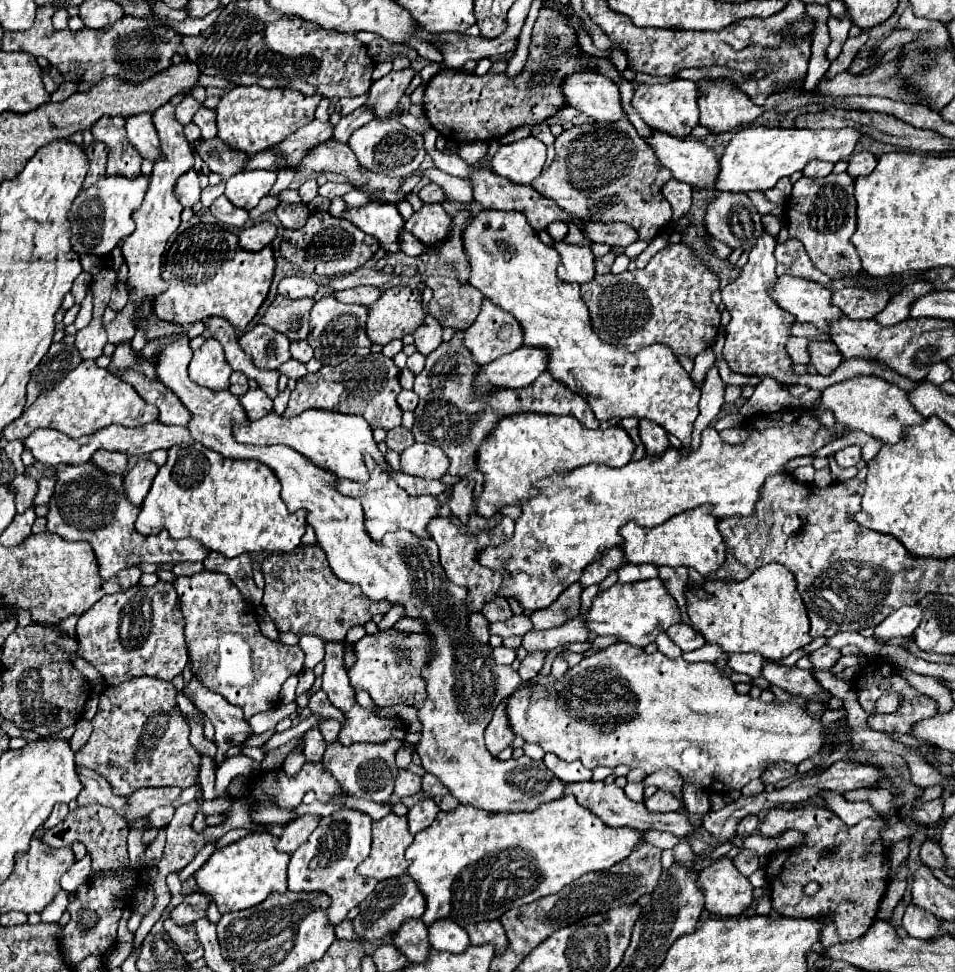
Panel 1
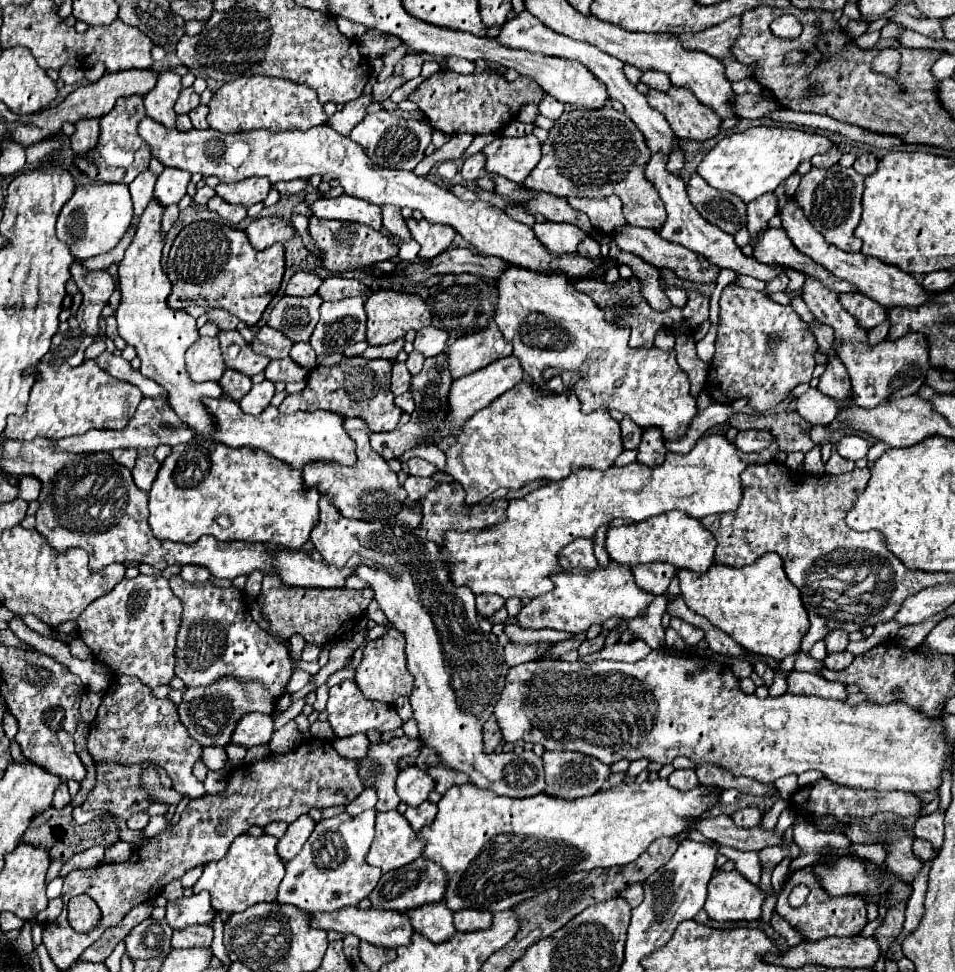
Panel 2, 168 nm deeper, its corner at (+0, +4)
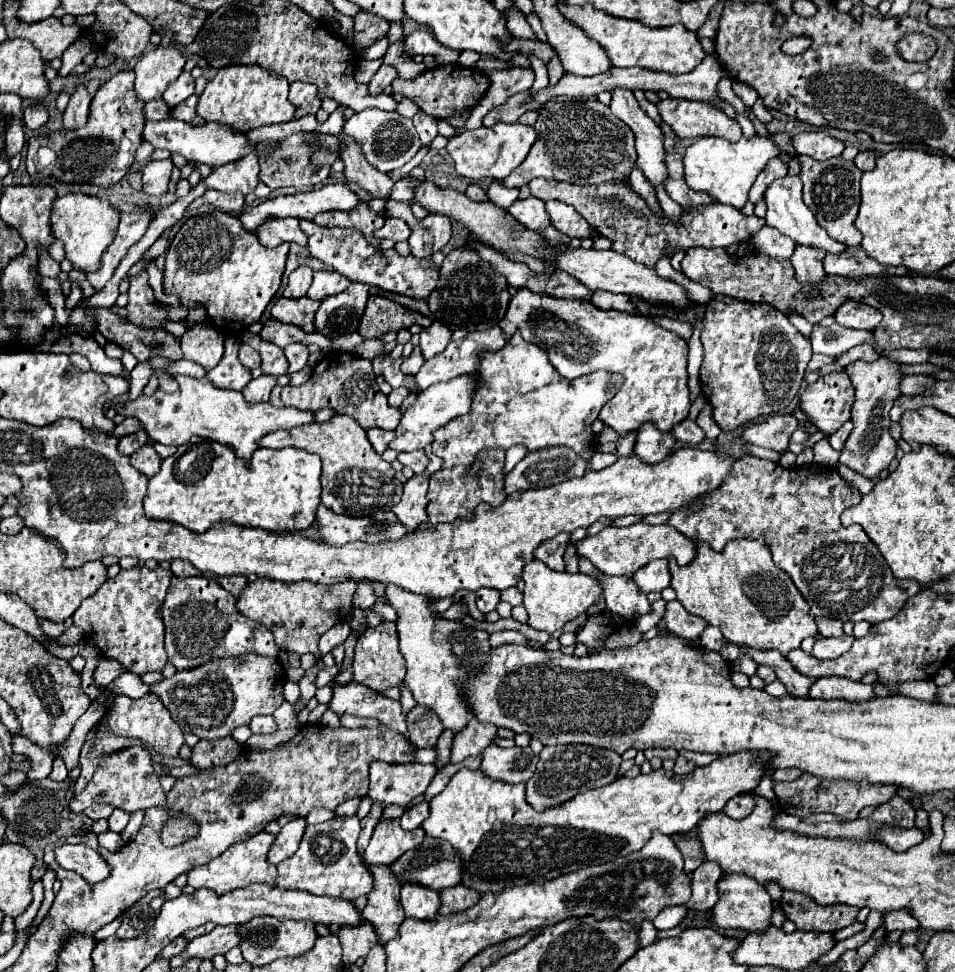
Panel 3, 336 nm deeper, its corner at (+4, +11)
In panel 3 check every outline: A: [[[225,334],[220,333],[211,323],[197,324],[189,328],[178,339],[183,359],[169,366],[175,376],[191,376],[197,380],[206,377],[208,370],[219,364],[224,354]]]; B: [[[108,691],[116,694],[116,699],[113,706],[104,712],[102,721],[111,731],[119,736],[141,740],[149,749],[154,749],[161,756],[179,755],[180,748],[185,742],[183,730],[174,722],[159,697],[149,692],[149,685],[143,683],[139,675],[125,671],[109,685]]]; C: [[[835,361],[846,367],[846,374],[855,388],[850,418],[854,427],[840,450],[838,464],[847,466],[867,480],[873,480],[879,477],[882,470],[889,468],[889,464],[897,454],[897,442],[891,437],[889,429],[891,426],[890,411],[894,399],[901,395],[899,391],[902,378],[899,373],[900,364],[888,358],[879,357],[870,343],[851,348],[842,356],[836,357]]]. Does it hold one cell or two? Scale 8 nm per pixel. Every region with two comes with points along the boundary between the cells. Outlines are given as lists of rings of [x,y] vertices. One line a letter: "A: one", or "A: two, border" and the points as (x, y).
A: two, border (183, 359), (191, 359), (199, 363), (207, 371)
B: two, border (150, 693), (140, 698), (133, 698), (122, 694), (116, 695)
C: two, border (879, 358), (875, 361), (853, 361), (845, 366)

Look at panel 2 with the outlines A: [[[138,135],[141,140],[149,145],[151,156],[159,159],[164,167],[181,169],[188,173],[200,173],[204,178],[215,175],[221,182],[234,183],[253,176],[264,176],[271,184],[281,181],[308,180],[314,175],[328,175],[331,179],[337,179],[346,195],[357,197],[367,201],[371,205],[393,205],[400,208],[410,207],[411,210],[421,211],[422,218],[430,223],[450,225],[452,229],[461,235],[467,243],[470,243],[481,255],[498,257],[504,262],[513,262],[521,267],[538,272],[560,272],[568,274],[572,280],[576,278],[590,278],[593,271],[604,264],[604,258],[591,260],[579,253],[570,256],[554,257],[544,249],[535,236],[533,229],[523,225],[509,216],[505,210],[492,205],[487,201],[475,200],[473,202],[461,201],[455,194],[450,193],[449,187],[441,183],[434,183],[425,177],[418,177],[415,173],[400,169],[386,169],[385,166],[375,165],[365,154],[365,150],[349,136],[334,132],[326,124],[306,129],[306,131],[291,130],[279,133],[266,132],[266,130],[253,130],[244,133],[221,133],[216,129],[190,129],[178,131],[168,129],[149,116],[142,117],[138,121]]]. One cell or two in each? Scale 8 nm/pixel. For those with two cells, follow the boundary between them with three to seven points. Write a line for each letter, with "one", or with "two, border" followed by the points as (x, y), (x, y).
A: one

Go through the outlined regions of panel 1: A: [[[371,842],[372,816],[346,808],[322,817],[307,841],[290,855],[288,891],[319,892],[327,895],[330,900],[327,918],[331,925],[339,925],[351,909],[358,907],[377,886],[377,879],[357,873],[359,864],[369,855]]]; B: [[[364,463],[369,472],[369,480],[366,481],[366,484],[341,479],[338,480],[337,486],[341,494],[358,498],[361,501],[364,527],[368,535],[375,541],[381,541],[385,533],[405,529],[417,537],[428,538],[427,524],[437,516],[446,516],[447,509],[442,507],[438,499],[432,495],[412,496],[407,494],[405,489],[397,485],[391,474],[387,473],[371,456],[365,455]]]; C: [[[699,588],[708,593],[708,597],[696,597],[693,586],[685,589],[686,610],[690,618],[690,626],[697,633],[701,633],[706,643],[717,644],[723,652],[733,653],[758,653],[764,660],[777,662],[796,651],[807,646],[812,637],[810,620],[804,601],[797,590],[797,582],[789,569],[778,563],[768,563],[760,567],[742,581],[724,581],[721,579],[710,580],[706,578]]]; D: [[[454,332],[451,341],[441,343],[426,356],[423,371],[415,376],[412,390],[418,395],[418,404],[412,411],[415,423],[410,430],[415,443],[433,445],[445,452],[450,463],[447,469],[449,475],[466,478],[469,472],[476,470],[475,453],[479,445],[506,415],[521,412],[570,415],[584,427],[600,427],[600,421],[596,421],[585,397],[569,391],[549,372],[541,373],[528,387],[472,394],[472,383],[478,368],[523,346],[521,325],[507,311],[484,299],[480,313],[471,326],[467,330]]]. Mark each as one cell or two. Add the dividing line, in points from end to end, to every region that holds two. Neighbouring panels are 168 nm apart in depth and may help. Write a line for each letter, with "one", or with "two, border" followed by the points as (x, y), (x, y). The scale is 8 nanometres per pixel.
A: one
B: one
C: one
D: two, border (463, 331), (462, 344), (470, 352), (473, 362), (478, 367)

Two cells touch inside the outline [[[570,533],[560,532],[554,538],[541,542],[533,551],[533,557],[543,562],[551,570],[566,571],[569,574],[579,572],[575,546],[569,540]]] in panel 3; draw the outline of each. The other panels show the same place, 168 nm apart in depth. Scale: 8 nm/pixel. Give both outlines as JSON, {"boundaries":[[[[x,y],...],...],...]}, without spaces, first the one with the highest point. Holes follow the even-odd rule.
{"boundaries":[[[[560,532],[554,538],[548,538],[541,542],[533,551],[534,559],[543,562],[551,570],[565,571],[563,554],[566,551],[567,543],[570,541],[569,536],[570,533],[568,532]]],[[[571,541],[567,543],[566,551],[563,554],[563,560],[565,564],[565,571],[569,574],[575,574],[579,572],[579,566],[578,566],[578,557],[576,556],[575,546],[572,544]]]]}

